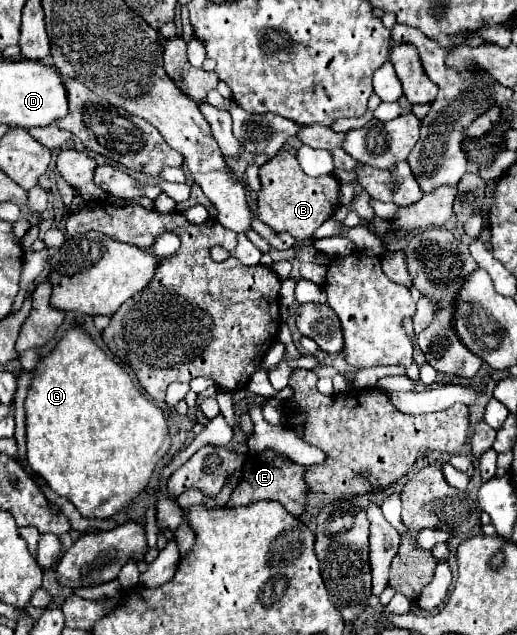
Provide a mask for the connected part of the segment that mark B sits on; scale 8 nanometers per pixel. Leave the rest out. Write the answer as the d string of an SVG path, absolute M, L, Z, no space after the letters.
M280 150L272 160L260 166L260 182L262 190L258 192L258 218L268 224L276 232L288 232L296 240L310 240L314 230L332 218L340 208L340 182L334 174L326 176L306 176L298 164L298 158L288 152Z

